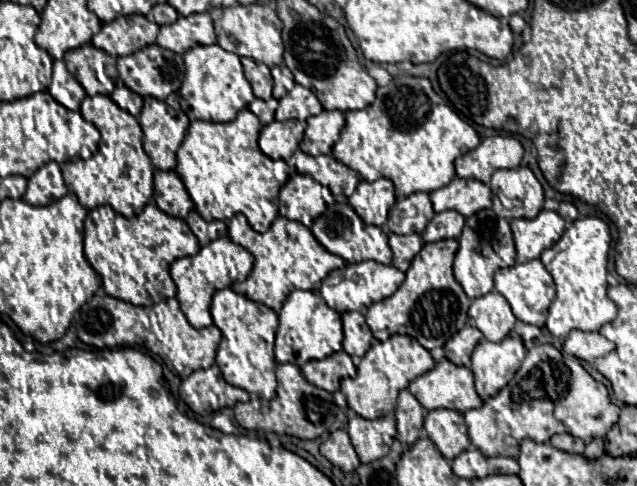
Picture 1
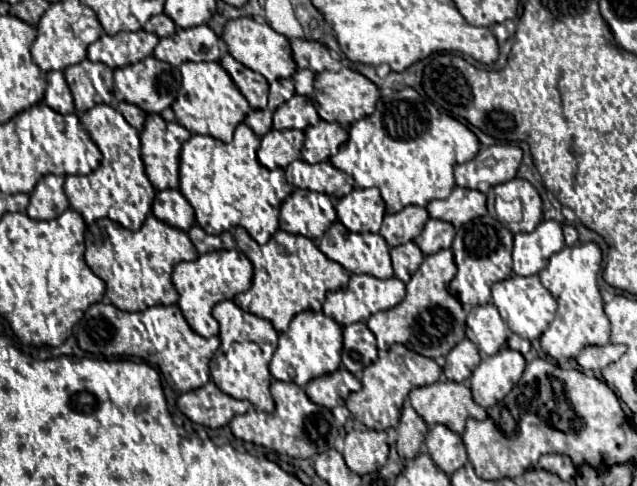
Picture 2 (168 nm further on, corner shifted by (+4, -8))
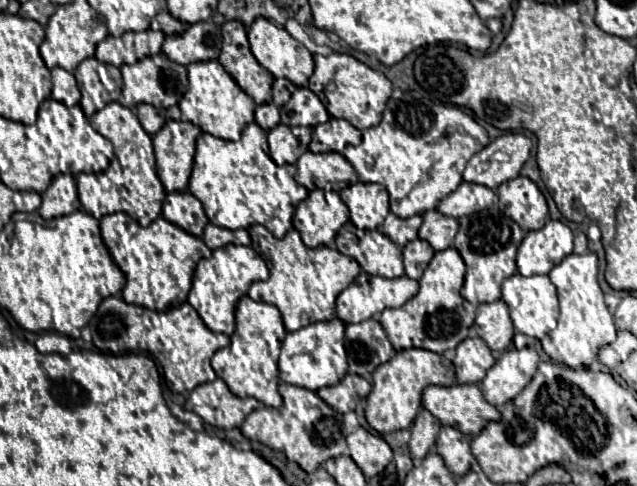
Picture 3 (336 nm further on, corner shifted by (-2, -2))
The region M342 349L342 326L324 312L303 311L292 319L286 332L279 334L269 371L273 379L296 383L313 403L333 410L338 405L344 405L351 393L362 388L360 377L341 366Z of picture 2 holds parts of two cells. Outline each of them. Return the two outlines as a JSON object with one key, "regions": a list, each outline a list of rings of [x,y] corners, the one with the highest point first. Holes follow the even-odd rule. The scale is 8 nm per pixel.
{"regions":[[[[303,311],[296,315],[286,332],[279,334],[278,346],[270,361],[269,371],[273,379],[296,383],[304,388],[309,381],[335,373],[341,368],[343,328],[324,312]]],[[[341,366],[335,373],[312,379],[303,389],[313,403],[333,410],[338,405],[344,405],[348,396],[361,388],[360,377]]]]}

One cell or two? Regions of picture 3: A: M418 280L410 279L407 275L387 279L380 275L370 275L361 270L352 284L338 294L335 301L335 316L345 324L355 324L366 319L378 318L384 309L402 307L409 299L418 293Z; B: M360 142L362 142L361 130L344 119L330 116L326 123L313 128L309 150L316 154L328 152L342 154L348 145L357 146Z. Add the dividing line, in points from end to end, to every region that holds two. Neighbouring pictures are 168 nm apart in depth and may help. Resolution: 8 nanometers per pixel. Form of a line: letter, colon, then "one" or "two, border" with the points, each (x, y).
A: one
B: one

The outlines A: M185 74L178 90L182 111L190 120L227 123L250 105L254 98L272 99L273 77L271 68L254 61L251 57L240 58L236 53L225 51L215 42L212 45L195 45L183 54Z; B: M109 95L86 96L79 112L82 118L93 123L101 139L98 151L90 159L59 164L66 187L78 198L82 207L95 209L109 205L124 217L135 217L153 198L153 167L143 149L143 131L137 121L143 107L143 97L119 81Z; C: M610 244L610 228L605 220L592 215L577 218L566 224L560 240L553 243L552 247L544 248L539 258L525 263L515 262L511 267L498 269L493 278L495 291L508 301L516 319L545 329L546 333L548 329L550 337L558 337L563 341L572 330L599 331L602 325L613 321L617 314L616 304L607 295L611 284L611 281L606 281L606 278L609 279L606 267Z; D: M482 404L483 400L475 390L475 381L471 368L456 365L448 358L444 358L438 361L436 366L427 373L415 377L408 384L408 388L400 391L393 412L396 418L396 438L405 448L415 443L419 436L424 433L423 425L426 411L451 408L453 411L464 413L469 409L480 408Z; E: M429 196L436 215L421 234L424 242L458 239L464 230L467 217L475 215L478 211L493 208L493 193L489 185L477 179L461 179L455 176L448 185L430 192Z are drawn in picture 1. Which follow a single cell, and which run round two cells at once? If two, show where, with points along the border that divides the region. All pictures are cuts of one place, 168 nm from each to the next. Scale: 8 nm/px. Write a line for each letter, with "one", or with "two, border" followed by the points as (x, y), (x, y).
A: two, border (241, 58), (243, 75), (249, 82), (255, 97)
B: two, border (108, 96), (122, 108), (136, 118)
C: two, border (539, 258), (552, 277), (555, 293), (547, 310), (544, 328)
D: two, border (407, 390), (411, 392), (426, 410)
E: two, border (436, 213), (452, 209), (459, 212), (465, 218)

